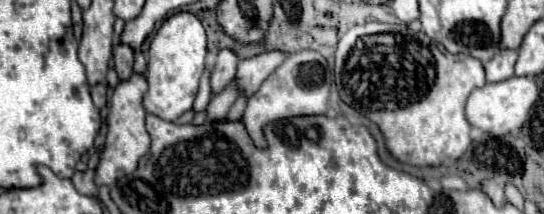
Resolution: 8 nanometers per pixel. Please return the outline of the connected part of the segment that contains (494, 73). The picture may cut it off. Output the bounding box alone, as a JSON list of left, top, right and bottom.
[483,49,517,83]

